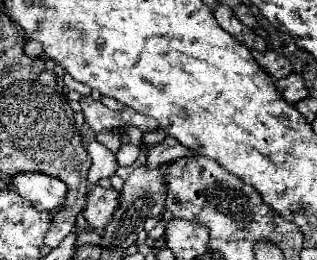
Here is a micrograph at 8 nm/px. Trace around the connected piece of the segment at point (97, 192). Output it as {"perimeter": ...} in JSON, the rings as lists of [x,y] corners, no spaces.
{"perimeter":[[[90,186],[82,216],[94,230],[100,230],[108,224],[108,220],[112,220],[112,212],[118,208],[118,204],[120,204],[120,192],[116,192],[114,188]]]}

